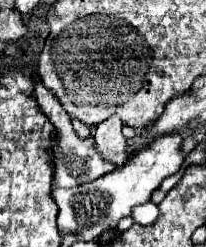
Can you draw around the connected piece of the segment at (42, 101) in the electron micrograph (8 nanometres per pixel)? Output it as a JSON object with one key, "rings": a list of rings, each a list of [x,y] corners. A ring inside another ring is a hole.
{"rings":[[[38,79],[36,81],[36,101],[40,105],[40,109],[46,113],[46,117],[52,121],[52,125],[56,127],[58,131],[58,137],[56,137],[56,143],[54,143],[54,167],[56,167],[56,183],[60,187],[74,187],[74,185],[80,185],[80,183],[90,183],[110,171],[114,171],[116,167],[112,163],[106,163],[102,159],[102,155],[94,149],[94,139],[88,137],[88,139],[80,139],[74,129],[72,129],[72,123],[70,123],[70,117],[68,113],[62,109],[60,101],[50,93],[50,89],[46,89],[42,85],[42,81]]]}

